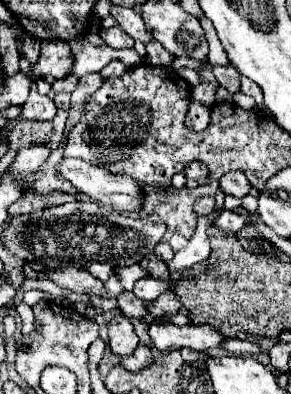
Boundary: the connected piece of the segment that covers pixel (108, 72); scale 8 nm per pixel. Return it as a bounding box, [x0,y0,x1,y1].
[101,61,127,77]

